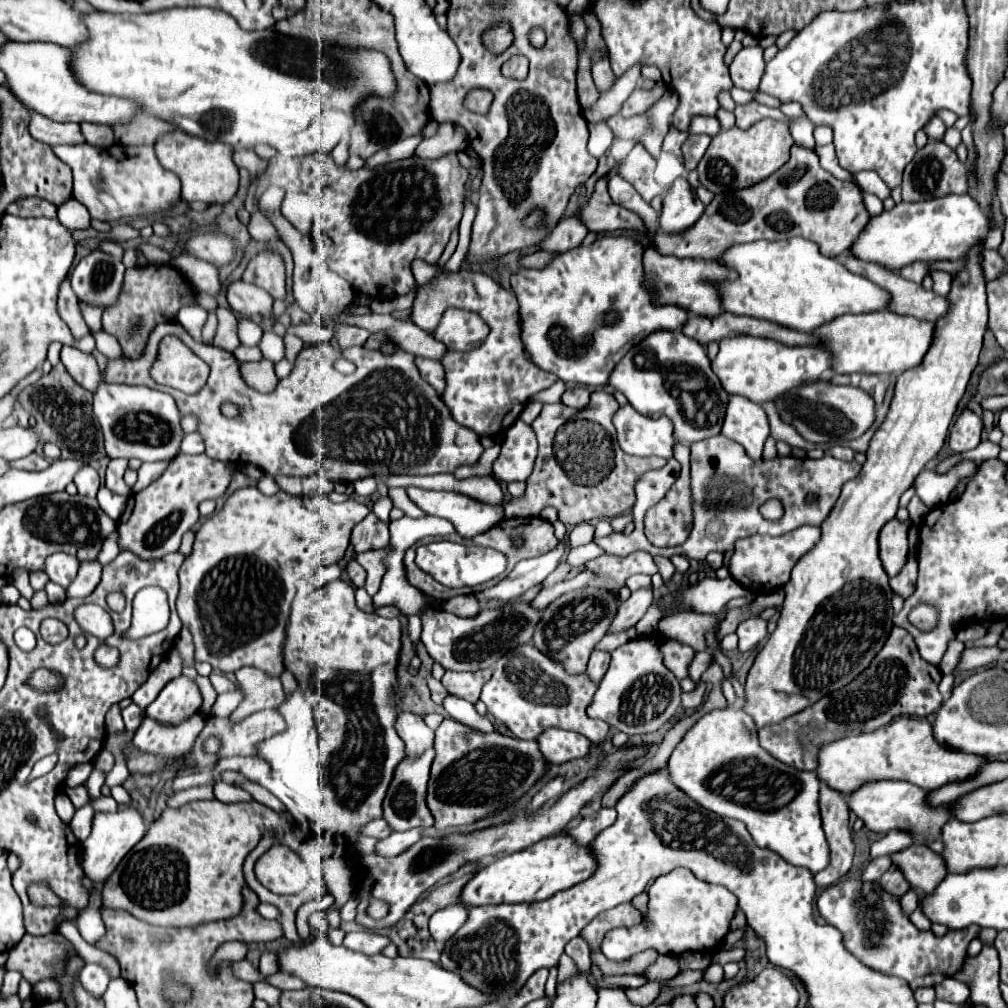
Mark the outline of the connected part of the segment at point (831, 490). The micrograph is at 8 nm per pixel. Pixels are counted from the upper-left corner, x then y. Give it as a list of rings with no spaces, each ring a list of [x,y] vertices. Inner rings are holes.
[[[716,435],[690,445],[692,449],[692,511],[694,525],[690,539],[680,547],[654,547],[648,539],[642,539],[642,519],[636,519],[636,531],[630,535],[608,535],[594,539],[610,555],[630,555],[632,551],[648,551],[650,555],[684,555],[690,559],[704,561],[712,551],[732,551],[734,543],[742,537],[760,535],[784,535],[800,525],[820,525],[832,511],[840,487],[854,479],[860,471],[856,461],[842,461],[826,453],[822,459],[800,461],[796,457],[776,455],[772,459],[748,459],[744,447],[724,435]],[[808,495],[816,495],[816,501],[806,501]],[[768,499],[782,501],[784,515],[778,521],[768,521],[758,511]]]

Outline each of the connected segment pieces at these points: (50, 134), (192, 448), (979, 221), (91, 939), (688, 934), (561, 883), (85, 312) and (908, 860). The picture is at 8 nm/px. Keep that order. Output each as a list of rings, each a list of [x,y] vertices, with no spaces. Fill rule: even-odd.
[[[30,111],[30,135],[36,141],[58,145],[58,143],[84,143],[84,137],[80,133],[80,125],[76,123],[58,123],[50,121],[44,115],[36,115],[36,111]]]
[[[188,433],[182,441],[182,453],[190,453],[190,455],[198,455],[204,453],[204,437],[200,437],[200,433]]]
[[[964,193],[920,203],[898,203],[894,209],[872,217],[850,251],[864,261],[900,269],[912,261],[956,261],[976,245],[982,245],[984,249],[996,249],[1000,241],[1002,229],[986,215],[986,211],[976,203],[976,199],[972,199],[970,193]]]
[[[88,907],[88,909],[76,913],[76,917],[72,919],[72,923],[78,927],[78,931],[84,937],[84,941],[90,943],[92,947],[106,933],[104,921],[102,921],[102,915],[100,915],[100,909],[98,907]]]
[[[674,869],[660,875],[648,889],[648,911],[636,927],[616,927],[604,937],[600,951],[610,961],[630,959],[634,953],[656,949],[666,955],[682,955],[690,951],[710,953],[728,935],[734,911],[738,907],[736,895],[726,887],[710,885],[692,875],[688,869]]]
[[[560,833],[548,839],[526,847],[524,851],[516,851],[512,855],[496,857],[490,865],[476,873],[472,881],[462,891],[462,903],[468,907],[476,905],[498,905],[498,903],[532,903],[544,901],[556,891],[564,891],[576,883],[582,883],[590,875],[596,873],[598,859],[586,845],[578,845],[568,833]]]
[[[80,305],[80,309],[82,309],[82,317],[84,317],[84,321],[88,323],[88,327],[90,327],[90,331],[92,333],[98,333],[98,331],[102,331],[102,311],[98,309],[98,307],[84,307],[84,305]]]
[[[910,845],[908,849],[894,853],[892,861],[904,871],[910,887],[918,891],[934,891],[936,883],[948,875],[944,857],[924,845]]]

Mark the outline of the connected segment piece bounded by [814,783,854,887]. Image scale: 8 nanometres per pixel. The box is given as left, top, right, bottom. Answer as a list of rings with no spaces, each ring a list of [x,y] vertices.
[[[826,783],[820,787],[822,829],[830,845],[830,865],[814,875],[816,885],[828,887],[840,881],[852,867],[854,841],[848,829],[848,801],[840,791],[832,791]]]

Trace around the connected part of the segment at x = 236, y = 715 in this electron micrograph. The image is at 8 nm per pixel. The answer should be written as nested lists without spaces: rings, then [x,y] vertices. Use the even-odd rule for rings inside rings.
[[[242,667],[240,671],[236,671],[236,681],[246,691],[246,699],[232,713],[234,721],[240,721],[248,713],[254,713],[260,709],[274,709],[284,701],[284,691],[282,691],[280,679],[274,679],[260,669]]]

